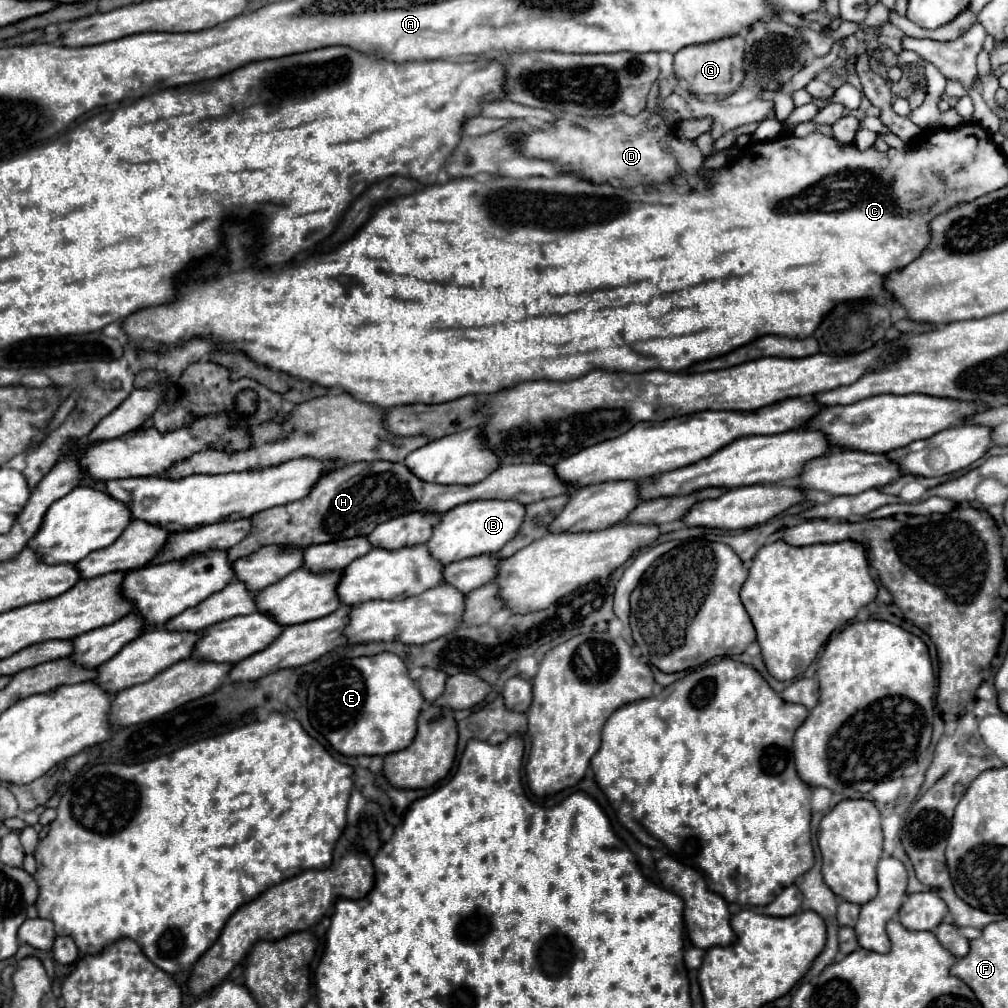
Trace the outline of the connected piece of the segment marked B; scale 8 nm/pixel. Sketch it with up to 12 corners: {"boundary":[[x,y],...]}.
{"boundary":[[463,503],[427,541],[453,563],[497,553],[519,533],[525,505]]}

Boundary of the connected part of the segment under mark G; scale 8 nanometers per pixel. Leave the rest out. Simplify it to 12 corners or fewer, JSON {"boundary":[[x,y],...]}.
{"boundary":[[719,39],[675,53],[673,73],[695,97],[725,99],[745,41]]}

